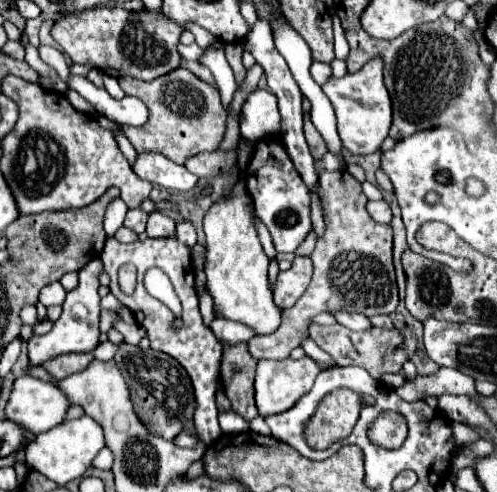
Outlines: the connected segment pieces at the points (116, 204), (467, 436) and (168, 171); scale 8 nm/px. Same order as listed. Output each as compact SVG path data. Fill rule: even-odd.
M120 198L110 202L110 206L106 210L106 216L104 216L104 230L108 238L114 237L118 228L122 226L126 210L128 210L128 206Z
M450 422L450 426L452 426L452 434L454 434L454 442L456 442L456 444L468 446L468 444L472 444L472 442L478 440L478 434L476 434L472 428L468 428L466 424Z
M160 152L138 154L132 170L138 178L148 180L148 182L158 184L158 186L168 188L168 190L192 192L200 184L198 176L188 172L184 166L174 164L172 160L166 160L166 156L160 156Z

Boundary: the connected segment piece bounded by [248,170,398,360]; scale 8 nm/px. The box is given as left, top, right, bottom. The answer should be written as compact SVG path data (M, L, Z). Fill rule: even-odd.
M346 170L320 172L318 176L326 230L310 254L314 264L310 286L292 308L282 312L282 324L274 334L254 336L248 340L248 350L256 360L288 358L290 352L296 346L302 346L302 340L310 336L308 330L316 314L360 310L360 314L372 318L378 314L392 314L398 306L398 288L392 266L392 228L378 224L368 216L368 200L362 192L362 186Z

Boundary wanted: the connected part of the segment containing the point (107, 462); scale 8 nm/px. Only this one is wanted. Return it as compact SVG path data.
M102 448L102 452L98 452L98 456L94 458L94 466L102 468L102 470L110 470L112 462L114 462L114 456L108 448Z

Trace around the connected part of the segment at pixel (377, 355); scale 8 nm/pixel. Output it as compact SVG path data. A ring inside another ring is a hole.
M340 324L336 326L324 326L324 340L316 342L324 352L328 352L338 366L362 366L370 372L374 378L382 378L382 374L388 372L400 372L404 364L404 352L402 352L402 336L398 330L384 330L384 328L372 328L366 332L352 332Z

